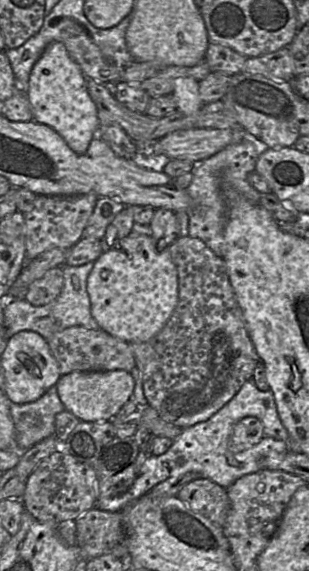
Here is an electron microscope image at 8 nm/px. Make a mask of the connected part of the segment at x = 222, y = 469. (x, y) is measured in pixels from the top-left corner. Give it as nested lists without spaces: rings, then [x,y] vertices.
[[[252,379],[246,381],[242,387],[240,388],[240,390],[235,394],[235,396],[229,401],[227,402],[219,411],[217,411],[213,416],[211,416],[208,420],[204,421],[204,422],[199,422],[193,426],[190,426],[190,427],[187,427],[187,428],[183,428],[182,429],[182,432],[179,436],[177,436],[175,439],[172,440],[172,445],[171,447],[162,455],[159,455],[159,456],[153,456],[151,455],[143,464],[140,472],[137,474],[135,480],[134,480],[134,483],[133,485],[130,487],[130,489],[121,494],[121,495],[118,495],[116,497],[113,497],[113,498],[106,498],[106,499],[97,499],[96,501],[96,504],[94,506],[94,508],[96,509],[99,509],[99,510],[103,510],[103,511],[111,511],[111,512],[116,512],[116,511],[122,511],[123,509],[127,508],[128,506],[130,506],[132,503],[134,503],[135,501],[137,501],[138,499],[140,499],[142,496],[146,495],[148,492],[150,492],[150,490],[152,490],[157,484],[163,482],[164,480],[170,478],[170,477],[177,477],[177,476],[181,476],[181,475],[184,475],[188,472],[196,472],[198,474],[200,474],[201,478],[204,478],[204,479],[210,479],[212,480],[213,482],[217,483],[218,485],[220,485],[221,487],[223,487],[224,489],[227,489],[232,483],[234,483],[237,479],[239,479],[240,477],[244,476],[244,475],[247,475],[247,474],[250,474],[250,473],[255,473],[261,469],[265,469],[263,466],[262,466],[262,460],[268,456],[268,455],[280,455],[280,453],[278,452],[277,449],[275,448],[272,448],[272,446],[270,446],[270,444],[262,444],[260,446],[252,446],[250,448],[247,448],[245,450],[242,450],[242,451],[239,451],[239,452],[236,452],[236,453],[233,453],[230,451],[230,440],[231,440],[231,435],[232,435],[232,430],[233,430],[233,427],[235,426],[235,424],[245,418],[245,417],[248,417],[248,416],[253,416],[253,417],[256,417],[257,419],[259,419],[263,425],[263,434],[264,434],[264,437],[271,437],[271,438],[274,438],[274,439],[277,439],[277,440],[281,440],[283,442],[286,442],[288,444],[288,450],[291,450],[289,448],[289,435],[285,429],[285,427],[283,426],[280,418],[279,418],[279,415],[277,413],[277,409],[276,409],[276,405],[275,405],[275,400],[274,400],[274,397],[273,397],[273,393],[269,390],[269,391],[266,391],[266,392],[262,392],[260,391],[254,381]]]

